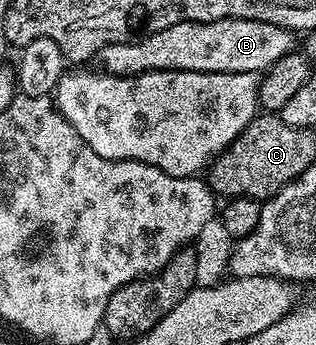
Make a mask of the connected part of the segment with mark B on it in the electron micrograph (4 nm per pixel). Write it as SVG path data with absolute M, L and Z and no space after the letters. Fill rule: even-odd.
M225 17L215 21L181 21L147 32L141 39L105 45L98 51L96 63L101 72L113 73L116 77L137 77L140 73L165 69L262 75L280 59L284 59L284 55L295 52L294 37L296 33L293 29L243 17Z

